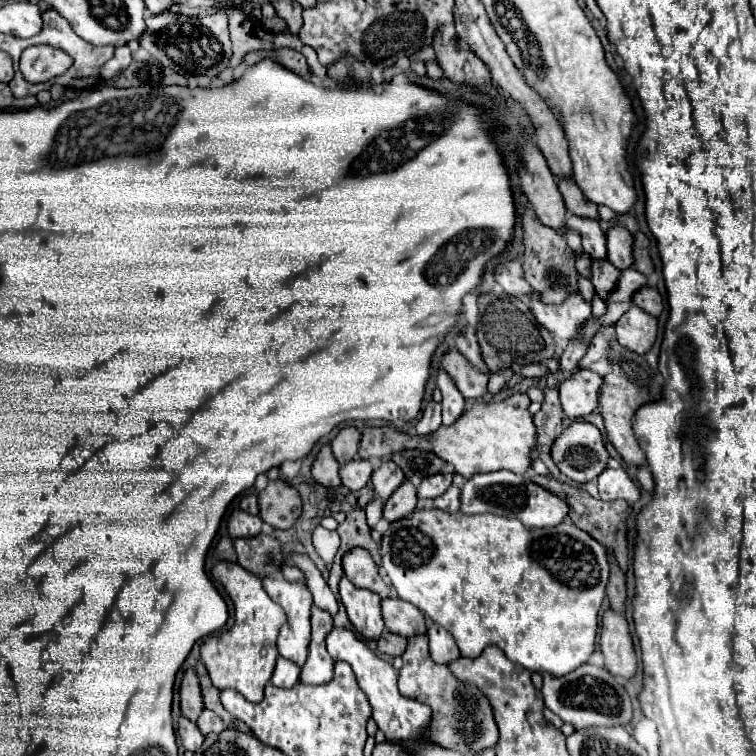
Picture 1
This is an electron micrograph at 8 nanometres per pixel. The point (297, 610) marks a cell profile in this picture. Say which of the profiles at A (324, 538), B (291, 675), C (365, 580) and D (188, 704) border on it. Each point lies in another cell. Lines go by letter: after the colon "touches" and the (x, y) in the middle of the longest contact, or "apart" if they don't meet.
A: apart
B: touches (290, 660)
C: apart
D: apart

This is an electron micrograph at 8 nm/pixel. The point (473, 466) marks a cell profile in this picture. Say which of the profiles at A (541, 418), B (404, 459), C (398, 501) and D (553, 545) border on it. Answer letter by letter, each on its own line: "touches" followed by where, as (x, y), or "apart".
A: touches (534, 427)
B: touches (438, 456)
C: apart
D: apart

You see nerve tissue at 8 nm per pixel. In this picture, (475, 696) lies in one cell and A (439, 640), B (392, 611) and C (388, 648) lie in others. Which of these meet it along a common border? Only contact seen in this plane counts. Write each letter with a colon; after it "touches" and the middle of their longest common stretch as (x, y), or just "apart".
A: touches (429, 653)
B: touches (416, 634)
C: touches (406, 647)

